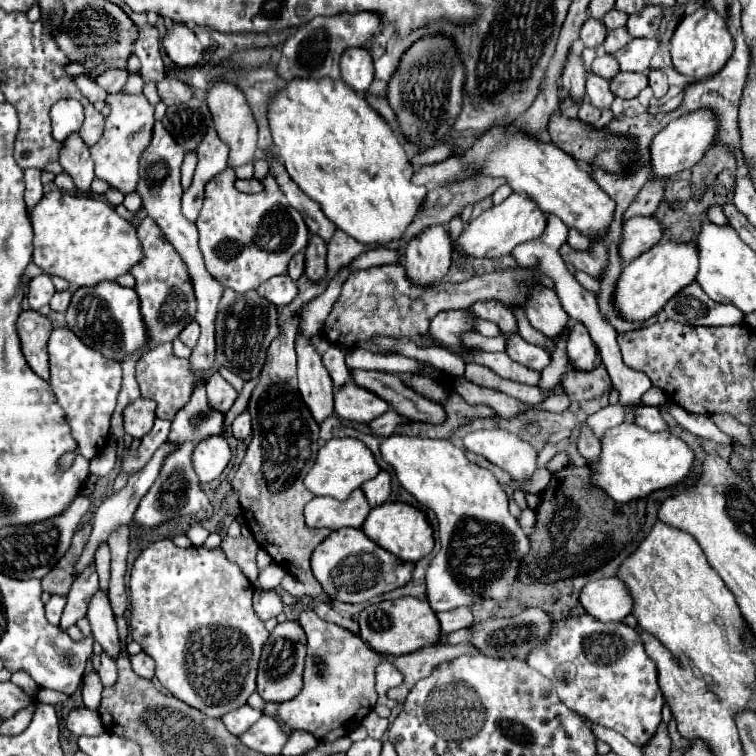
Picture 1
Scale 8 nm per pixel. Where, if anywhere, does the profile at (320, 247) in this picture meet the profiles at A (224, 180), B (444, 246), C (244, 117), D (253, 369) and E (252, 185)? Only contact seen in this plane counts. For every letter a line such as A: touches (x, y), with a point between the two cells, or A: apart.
A: touches (306, 242)
B: apart
C: apart
D: apart
E: apart

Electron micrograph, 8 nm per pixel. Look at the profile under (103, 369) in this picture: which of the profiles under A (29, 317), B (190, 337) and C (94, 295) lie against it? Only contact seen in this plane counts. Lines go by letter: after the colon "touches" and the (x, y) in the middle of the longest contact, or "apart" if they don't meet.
A: touches (48, 354)
B: apart
C: touches (90, 346)

